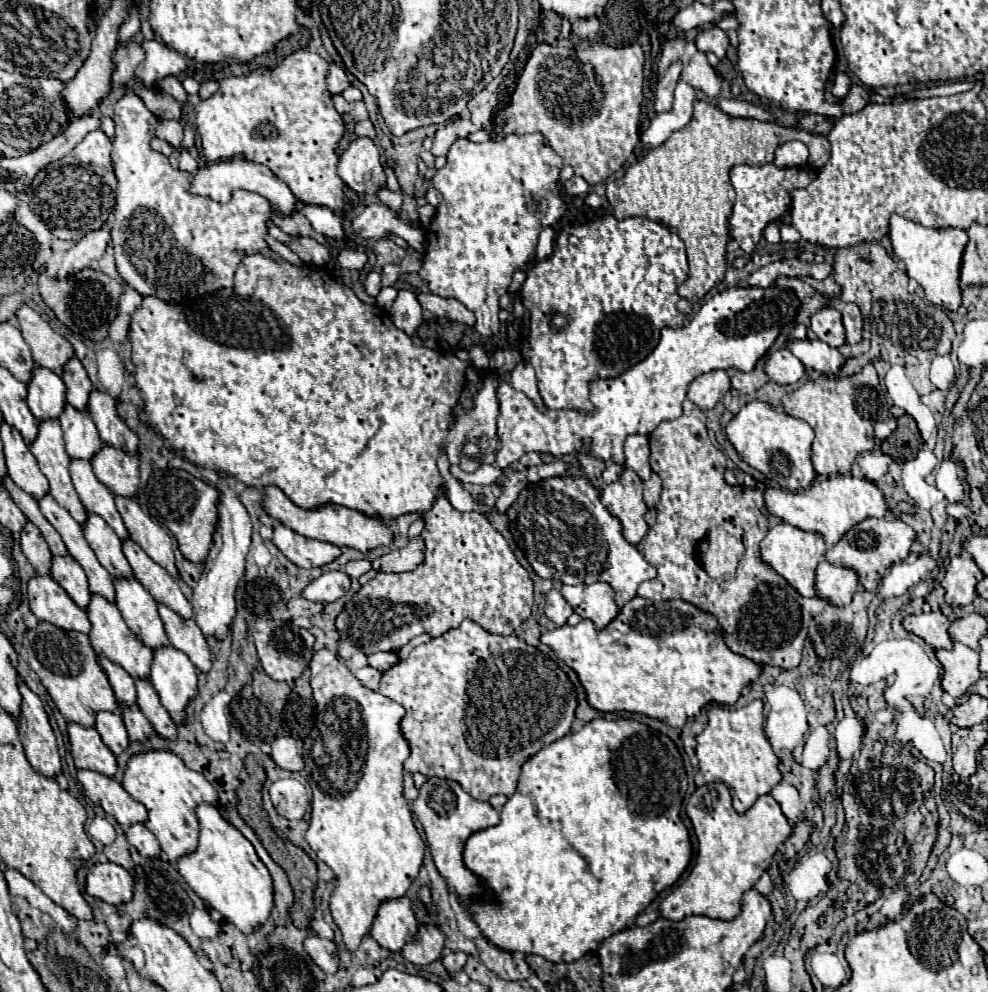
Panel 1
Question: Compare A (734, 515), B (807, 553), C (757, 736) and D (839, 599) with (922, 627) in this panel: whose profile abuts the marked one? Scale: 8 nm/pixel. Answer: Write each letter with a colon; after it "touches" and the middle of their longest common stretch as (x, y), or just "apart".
A: apart
B: apart
C: apart
D: apart

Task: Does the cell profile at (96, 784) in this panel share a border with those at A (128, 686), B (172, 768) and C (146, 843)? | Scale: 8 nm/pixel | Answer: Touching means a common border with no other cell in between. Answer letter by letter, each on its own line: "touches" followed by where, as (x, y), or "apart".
A: apart
B: touches (136, 800)
C: touches (133, 824)

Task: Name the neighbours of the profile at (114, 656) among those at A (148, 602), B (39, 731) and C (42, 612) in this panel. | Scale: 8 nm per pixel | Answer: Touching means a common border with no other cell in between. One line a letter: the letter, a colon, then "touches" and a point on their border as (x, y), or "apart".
A: touches (130, 629)
B: apart
C: touches (89, 621)

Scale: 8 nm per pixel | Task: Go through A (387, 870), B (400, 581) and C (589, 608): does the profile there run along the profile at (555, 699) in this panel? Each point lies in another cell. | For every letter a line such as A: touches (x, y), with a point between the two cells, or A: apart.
A: touches (400, 725)
B: touches (479, 625)
C: apart

